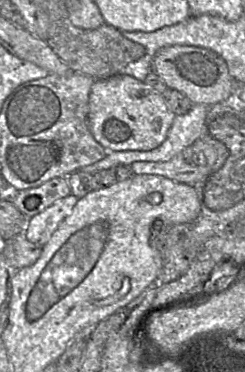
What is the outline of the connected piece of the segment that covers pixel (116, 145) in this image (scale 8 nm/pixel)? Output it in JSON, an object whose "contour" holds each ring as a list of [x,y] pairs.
{"contour":[[[129,75],[95,80],[89,97],[88,122],[94,138],[108,151],[150,151],[165,140],[175,114],[163,95]]]}

